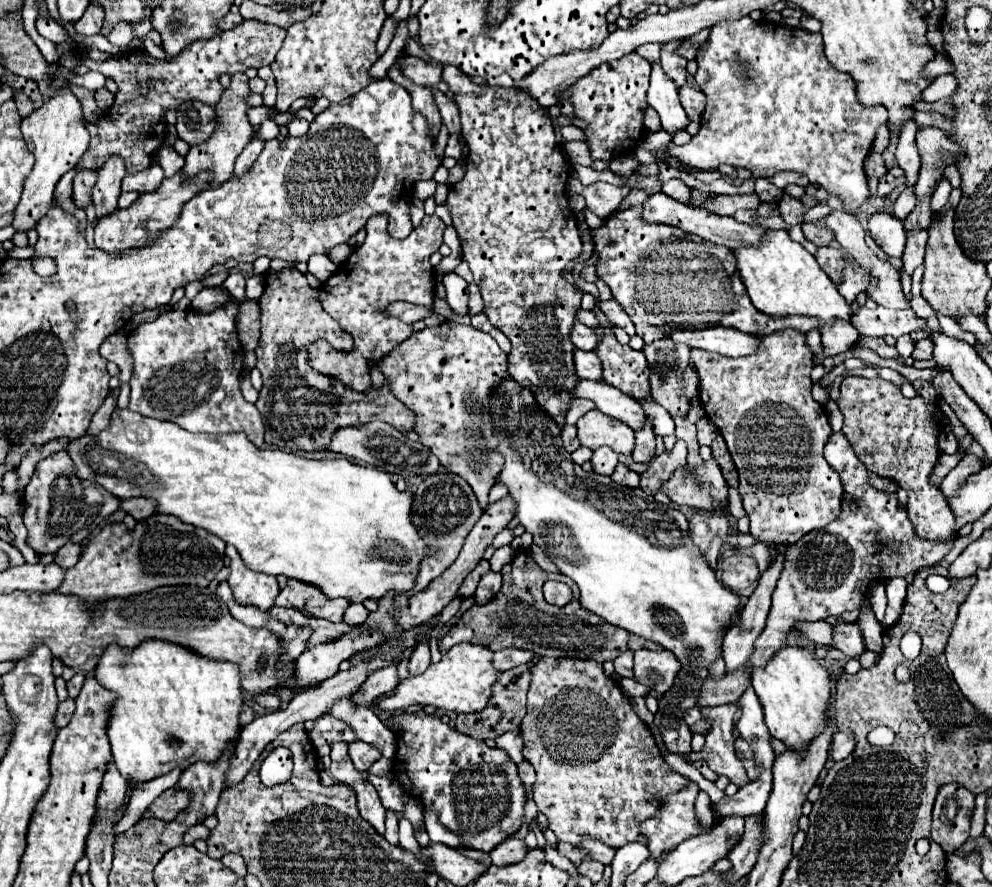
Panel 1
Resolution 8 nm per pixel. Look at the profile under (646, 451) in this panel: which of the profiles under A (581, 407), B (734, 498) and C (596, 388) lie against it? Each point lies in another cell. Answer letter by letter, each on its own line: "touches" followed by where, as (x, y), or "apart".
A: apart
B: apart
C: touches (641, 425)

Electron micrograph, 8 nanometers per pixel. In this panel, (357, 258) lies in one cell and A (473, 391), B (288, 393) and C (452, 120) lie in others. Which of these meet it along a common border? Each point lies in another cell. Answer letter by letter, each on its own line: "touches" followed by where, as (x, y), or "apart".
A: touches (395, 347)
B: touches (333, 348)
C: apart

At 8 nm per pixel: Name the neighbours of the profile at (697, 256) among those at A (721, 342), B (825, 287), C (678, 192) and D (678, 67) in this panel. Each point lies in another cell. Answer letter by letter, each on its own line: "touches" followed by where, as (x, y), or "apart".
A: touches (715, 325)
B: touches (779, 315)
C: apart
D: apart

